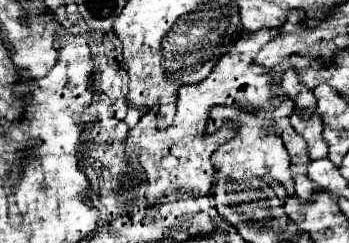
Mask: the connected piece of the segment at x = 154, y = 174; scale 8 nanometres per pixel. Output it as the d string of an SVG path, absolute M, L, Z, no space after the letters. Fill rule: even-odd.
M260 30L242 36L232 44L232 48L216 62L212 72L198 84L188 84L178 90L178 112L174 116L172 126L164 132L156 128L156 112L146 112L139 122L128 132L125 147L138 154L142 170L147 176L146 196L150 202L158 201L170 188L182 190L188 188L190 192L196 190L198 194L207 194L215 182L216 168L210 156L216 152L220 144L234 136L232 128L220 128L216 134L206 136L206 126L210 120L210 110L214 106L234 106L234 108L248 108L266 104L272 92L272 76L258 64L254 64L256 52L278 36L282 30Z

